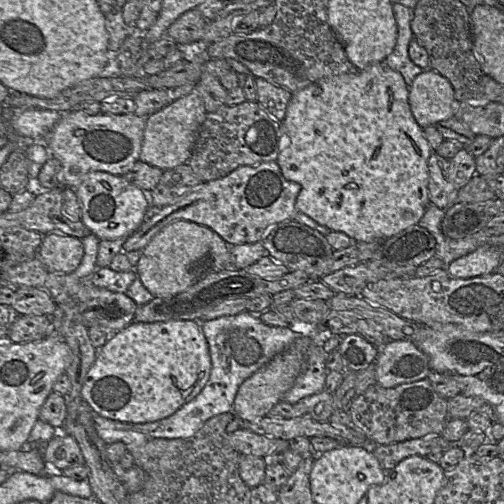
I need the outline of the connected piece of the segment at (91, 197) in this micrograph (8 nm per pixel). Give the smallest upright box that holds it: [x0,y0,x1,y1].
[75,171,150,240]

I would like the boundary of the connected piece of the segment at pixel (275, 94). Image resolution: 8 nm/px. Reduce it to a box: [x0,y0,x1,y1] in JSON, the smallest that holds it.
[255,78,292,122]

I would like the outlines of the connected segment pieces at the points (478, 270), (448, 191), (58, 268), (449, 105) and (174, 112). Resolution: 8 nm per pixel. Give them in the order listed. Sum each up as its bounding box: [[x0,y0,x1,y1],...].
[[447,245,503,278],[428,152,458,209],[37,234,84,272],[409,69,459,128],[139,89,206,171]]

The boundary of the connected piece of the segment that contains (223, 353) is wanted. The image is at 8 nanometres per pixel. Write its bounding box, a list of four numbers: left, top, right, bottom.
[93,311,301,447]

